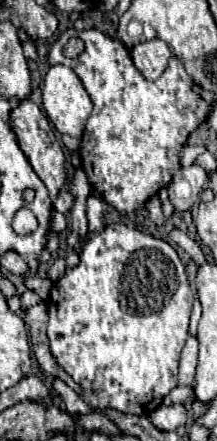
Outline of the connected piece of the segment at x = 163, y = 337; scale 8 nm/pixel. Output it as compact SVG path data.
M110 223L104 227L102 233L84 241L82 251L80 251L80 263L76 267L68 267L64 277L54 281L54 285L50 289L50 297L46 301L48 315L50 315L50 321L48 321L50 353L54 355L56 363L82 387L80 397L86 401L86 405L90 409L94 409L94 411L116 409L120 413L130 413L130 415L150 415L162 403L162 399L178 385L178 359L180 359L180 351L188 337L188 321L190 321L192 301L194 301L194 293L190 289L184 265L182 265L178 253L166 241L156 239L152 235L144 235L138 229L126 227L124 223Z

